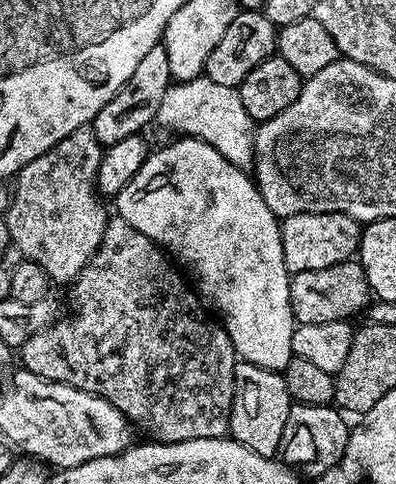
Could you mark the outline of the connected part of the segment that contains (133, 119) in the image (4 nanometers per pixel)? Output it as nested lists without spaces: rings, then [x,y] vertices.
[[[157,43],[153,50],[149,50],[149,54],[145,54],[145,58],[141,58],[137,70],[129,74],[129,78],[120,86],[117,94],[113,94],[113,98],[109,98],[109,102],[105,102],[101,110],[97,110],[89,125],[97,142],[106,146],[113,142],[121,142],[121,138],[140,135],[144,131],[142,128],[155,120],[157,110],[161,106],[161,98],[165,96],[172,83],[169,60],[162,43]]]

